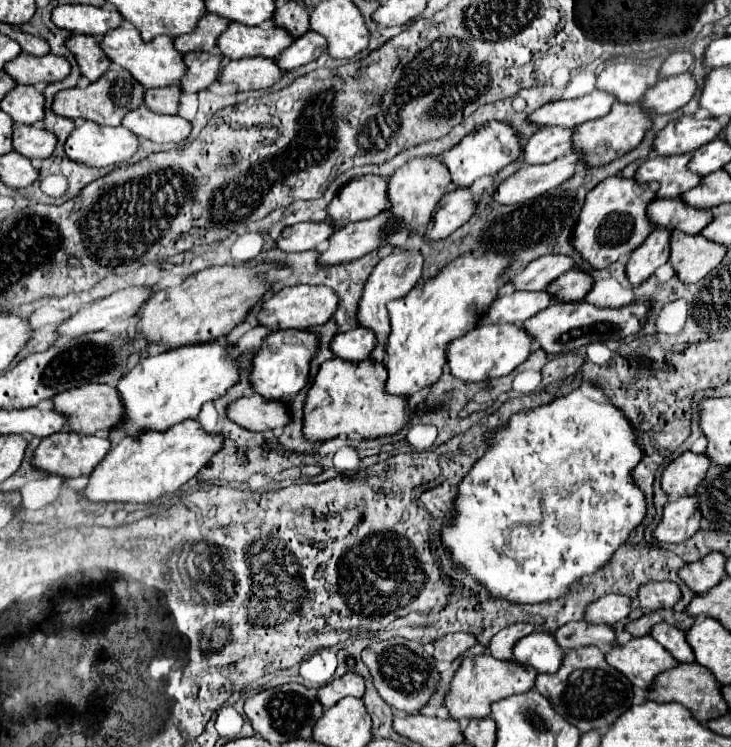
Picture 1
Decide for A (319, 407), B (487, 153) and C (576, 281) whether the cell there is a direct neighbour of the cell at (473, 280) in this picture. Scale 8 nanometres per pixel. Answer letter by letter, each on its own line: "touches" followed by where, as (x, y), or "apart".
A: touches (386, 381)
B: apart
C: apart

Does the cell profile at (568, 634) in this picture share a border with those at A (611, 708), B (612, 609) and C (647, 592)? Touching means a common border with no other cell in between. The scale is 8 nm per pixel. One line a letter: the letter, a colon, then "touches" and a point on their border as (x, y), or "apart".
A: touches (582, 646)
B: touches (596, 623)
C: apart

